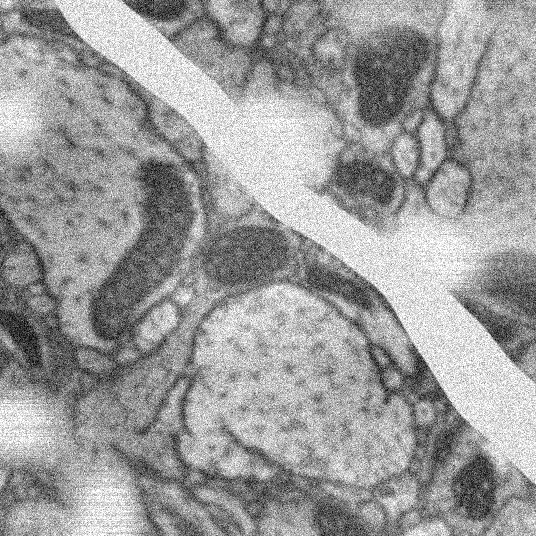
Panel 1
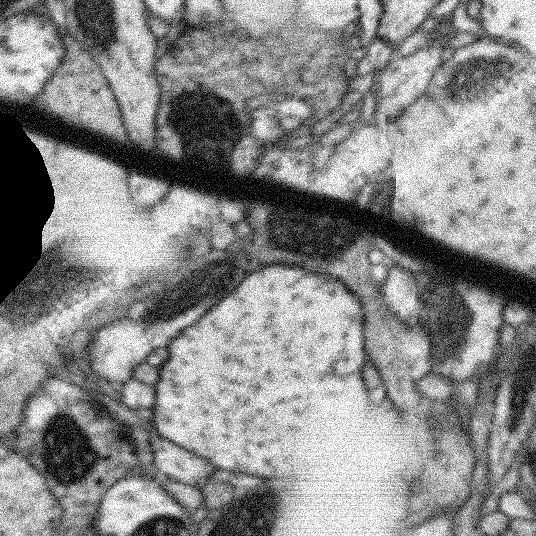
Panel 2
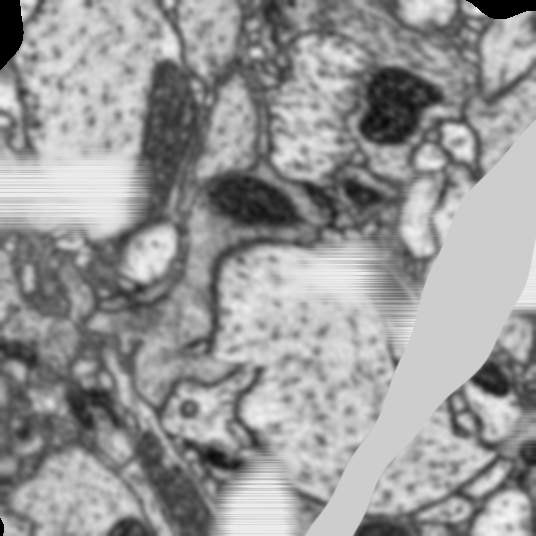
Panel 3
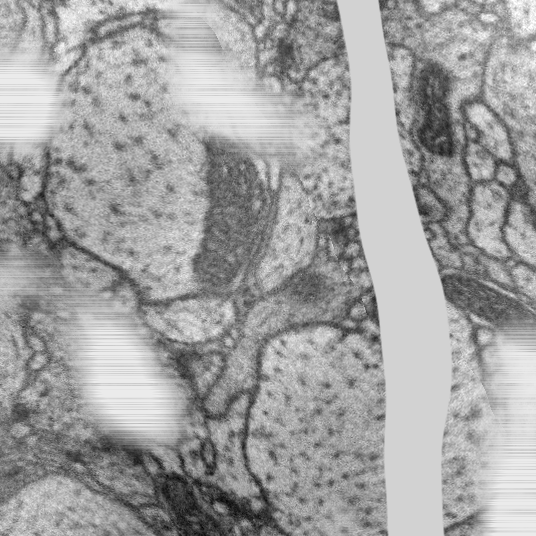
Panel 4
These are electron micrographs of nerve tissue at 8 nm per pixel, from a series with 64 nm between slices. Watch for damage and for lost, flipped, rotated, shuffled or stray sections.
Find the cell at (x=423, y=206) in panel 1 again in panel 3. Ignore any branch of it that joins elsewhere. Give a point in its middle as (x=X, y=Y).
(x=425, y=195)

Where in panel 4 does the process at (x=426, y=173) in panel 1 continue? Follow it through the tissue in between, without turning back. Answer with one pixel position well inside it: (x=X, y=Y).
(x=494, y=135)

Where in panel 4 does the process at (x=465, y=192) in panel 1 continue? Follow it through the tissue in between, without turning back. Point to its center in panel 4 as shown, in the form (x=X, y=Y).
(x=524, y=237)

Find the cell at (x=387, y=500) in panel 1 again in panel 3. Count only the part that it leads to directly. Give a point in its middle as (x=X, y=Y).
(x=496, y=478)

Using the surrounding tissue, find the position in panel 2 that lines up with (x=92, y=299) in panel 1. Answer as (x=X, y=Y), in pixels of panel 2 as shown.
(x=472, y=312)

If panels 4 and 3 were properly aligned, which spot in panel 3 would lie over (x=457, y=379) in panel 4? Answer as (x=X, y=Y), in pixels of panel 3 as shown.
(x=357, y=335)

